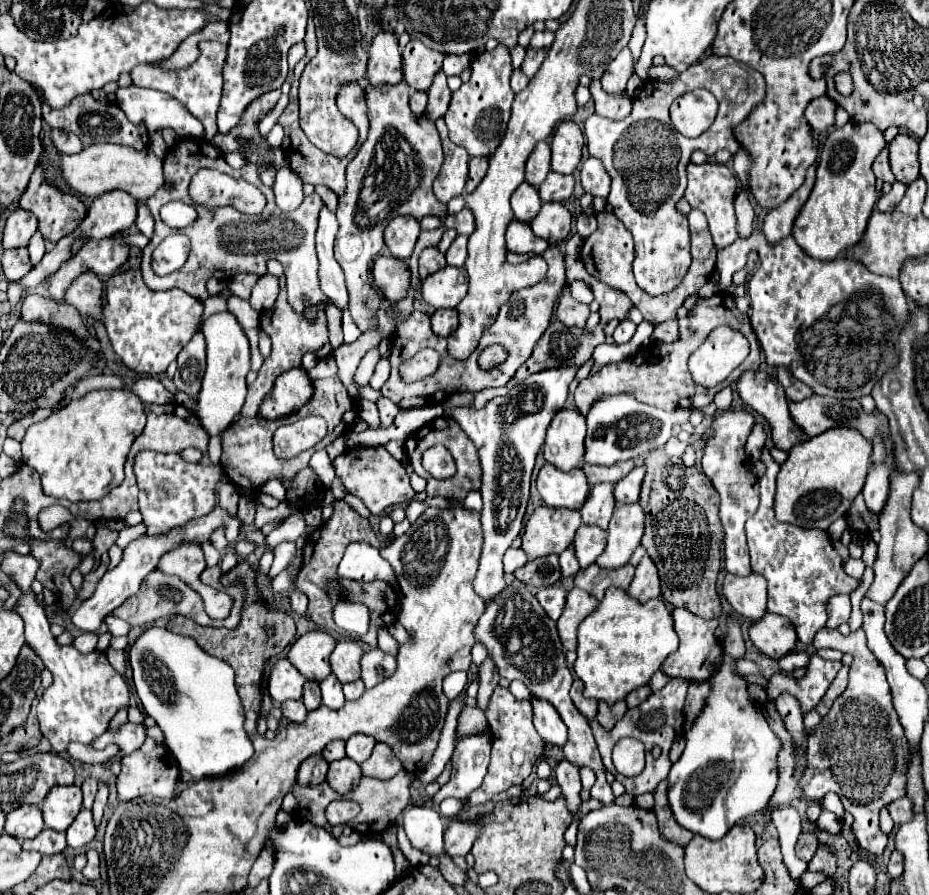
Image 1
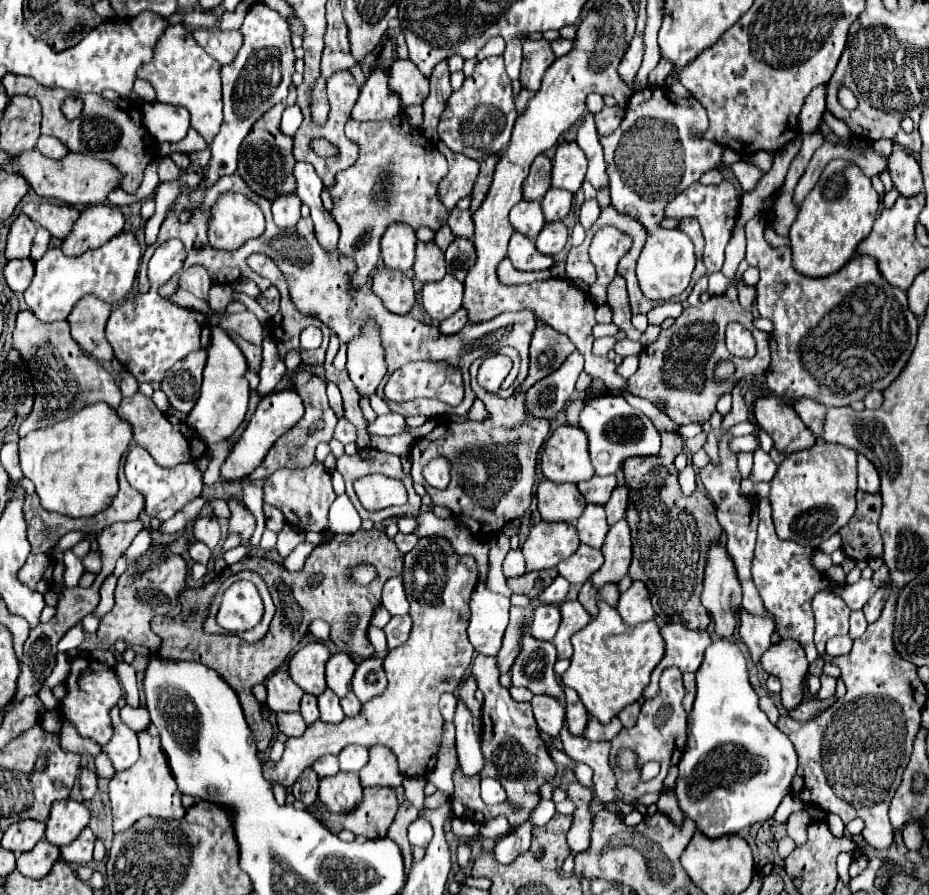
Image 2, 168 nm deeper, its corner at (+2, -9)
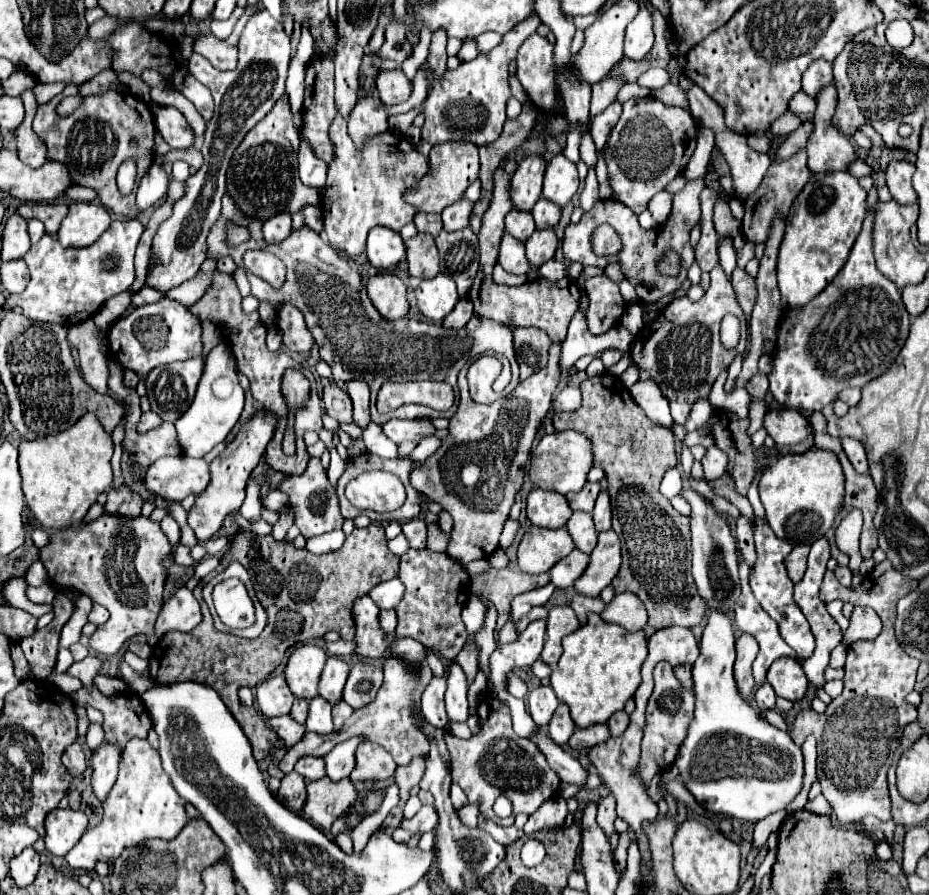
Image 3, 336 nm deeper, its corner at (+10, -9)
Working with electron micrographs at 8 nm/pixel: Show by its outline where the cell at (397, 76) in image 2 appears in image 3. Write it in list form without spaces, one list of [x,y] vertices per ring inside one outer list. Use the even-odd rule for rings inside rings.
[[[401,69],[381,71],[377,77],[377,91],[385,105],[395,105],[409,99],[413,91],[413,83]]]

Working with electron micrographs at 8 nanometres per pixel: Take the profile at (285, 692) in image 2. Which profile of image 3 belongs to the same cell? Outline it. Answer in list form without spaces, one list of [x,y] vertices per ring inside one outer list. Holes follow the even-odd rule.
[[[273,675],[273,677],[265,679],[261,685],[257,685],[255,699],[257,699],[259,711],[267,719],[271,719],[271,717],[279,717],[279,715],[289,715],[295,695],[287,687],[283,675]]]

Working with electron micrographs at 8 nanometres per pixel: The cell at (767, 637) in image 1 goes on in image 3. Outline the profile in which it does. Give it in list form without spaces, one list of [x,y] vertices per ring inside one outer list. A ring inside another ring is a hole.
[[[795,657],[777,659],[767,671],[767,683],[779,697],[789,701],[801,701],[809,685],[801,663],[797,663]]]

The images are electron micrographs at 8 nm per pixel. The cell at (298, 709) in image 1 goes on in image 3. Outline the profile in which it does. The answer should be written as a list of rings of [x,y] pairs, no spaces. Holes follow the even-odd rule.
[[[289,715],[275,717],[275,719],[269,721],[269,725],[271,725],[271,729],[279,735],[279,739],[281,739],[287,747],[291,747],[293,743],[297,743],[297,741],[303,737],[303,733],[305,733],[305,727],[299,725],[299,723],[295,723],[295,719],[291,719]]]

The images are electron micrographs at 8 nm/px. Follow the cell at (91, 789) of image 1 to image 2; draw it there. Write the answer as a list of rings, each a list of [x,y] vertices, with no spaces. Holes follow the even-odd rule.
[[[83,767],[81,769],[81,775],[79,775],[79,783],[81,783],[83,797],[85,799],[91,799],[95,795],[95,791],[97,791],[97,775],[95,775],[95,771]]]

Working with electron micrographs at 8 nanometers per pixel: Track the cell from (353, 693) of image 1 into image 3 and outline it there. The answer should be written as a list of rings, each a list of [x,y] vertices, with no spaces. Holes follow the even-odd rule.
[[[339,701],[337,705],[333,705],[333,723],[335,723],[335,729],[341,729],[341,725],[347,721],[347,717],[351,717],[353,709],[345,703],[345,701]]]

